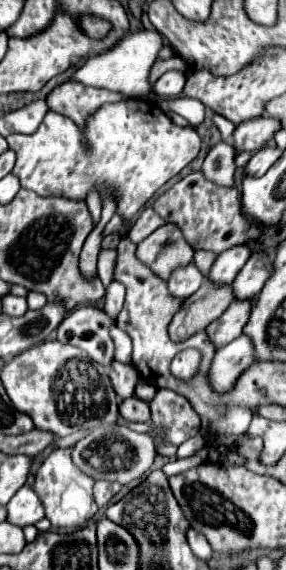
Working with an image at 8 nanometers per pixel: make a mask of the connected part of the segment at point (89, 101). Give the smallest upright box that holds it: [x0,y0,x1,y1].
[48,82,124,126]

